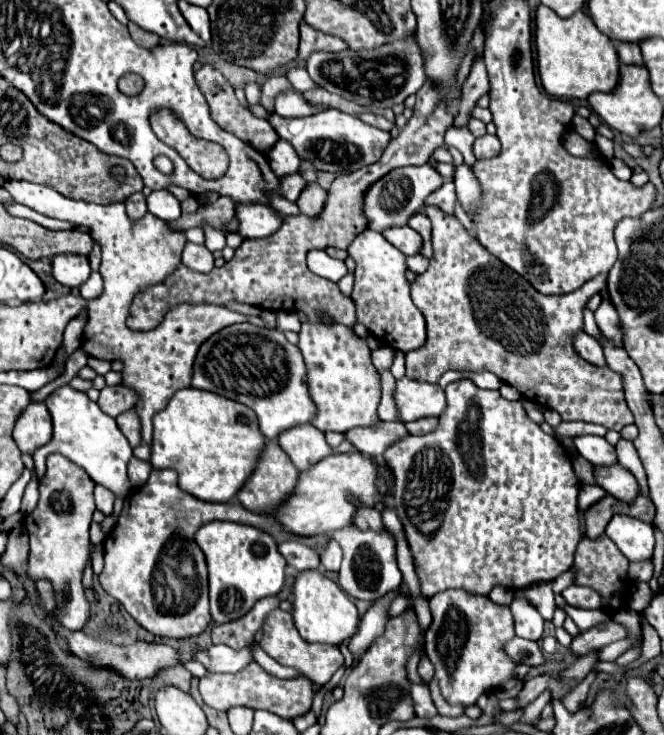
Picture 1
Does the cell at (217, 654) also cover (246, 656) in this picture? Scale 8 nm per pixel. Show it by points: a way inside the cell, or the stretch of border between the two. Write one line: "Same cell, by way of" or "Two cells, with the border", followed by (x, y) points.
Same cell, by way of (232, 660)

